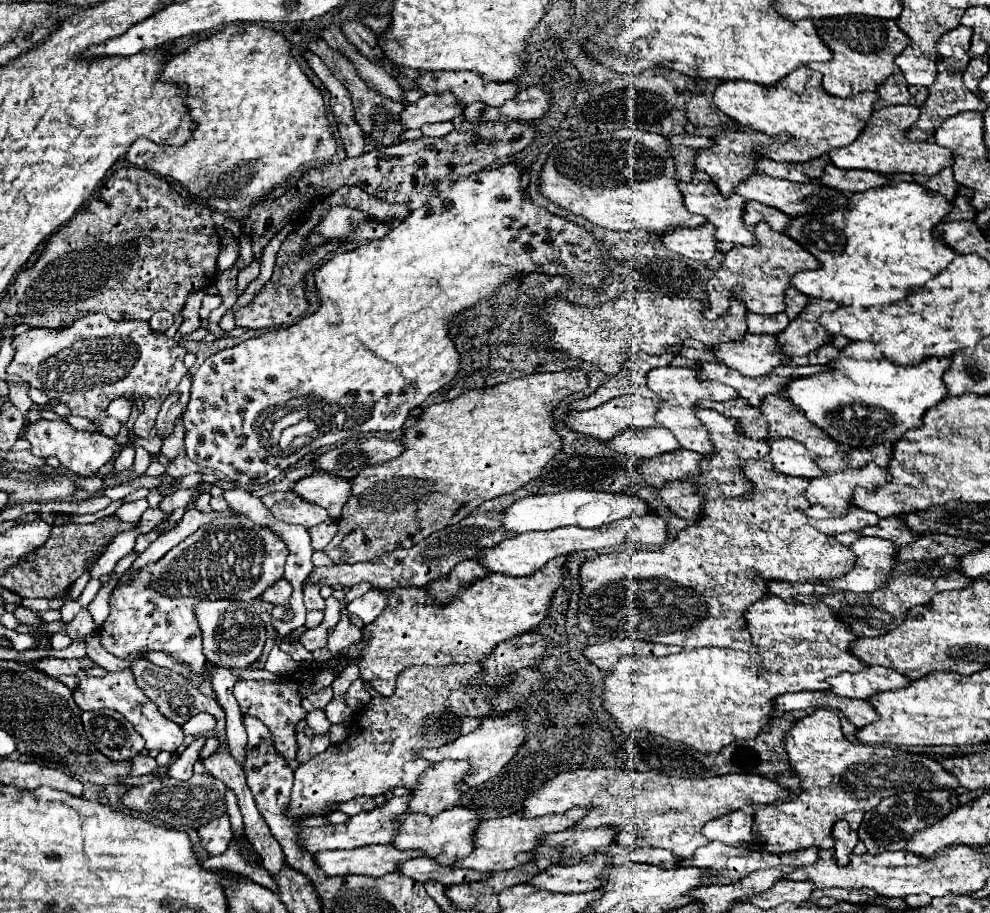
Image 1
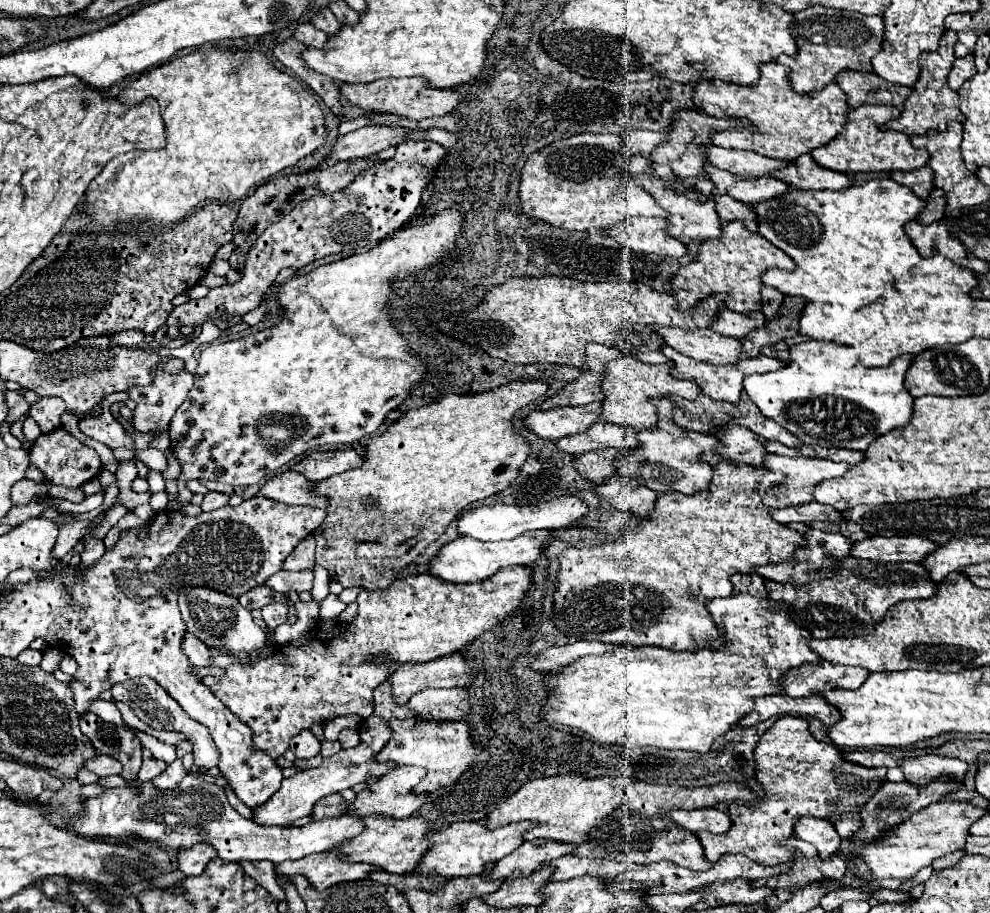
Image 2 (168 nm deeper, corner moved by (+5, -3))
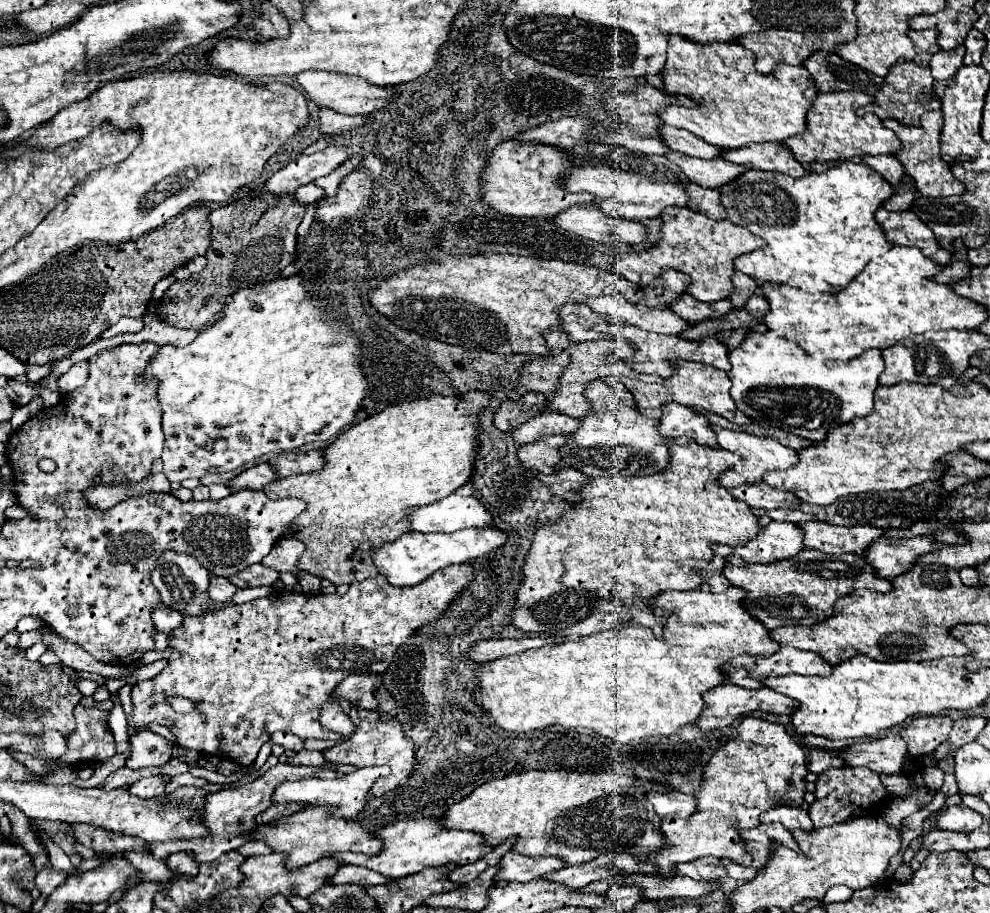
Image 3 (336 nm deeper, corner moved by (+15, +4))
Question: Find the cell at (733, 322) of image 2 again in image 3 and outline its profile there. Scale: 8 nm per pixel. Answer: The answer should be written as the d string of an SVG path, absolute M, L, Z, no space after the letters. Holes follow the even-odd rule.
M684 295L684 297L680 297L680 301L676 301L676 305L672 305L672 311L678 313L680 317L684 317L688 323L696 325L706 319L728 315L730 311L734 311L734 305L730 299L716 301L716 303L702 303L698 299L694 299L692 295Z

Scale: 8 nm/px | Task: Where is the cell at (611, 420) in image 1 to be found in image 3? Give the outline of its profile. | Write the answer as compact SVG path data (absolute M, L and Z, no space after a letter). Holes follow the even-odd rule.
M526 393L520 401L504 401L494 415L494 425L500 431L510 431L544 411L552 411L548 399L542 393Z

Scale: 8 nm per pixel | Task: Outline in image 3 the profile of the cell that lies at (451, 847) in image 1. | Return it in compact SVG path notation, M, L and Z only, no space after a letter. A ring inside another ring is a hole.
M304 807L302 811L280 819L274 825L260 825L258 831L252 833L252 839L262 839L274 851L288 855L288 869L296 869L314 861L320 861L332 853L364 853L364 855L378 855L382 851L382 841L360 821L334 817L330 807Z

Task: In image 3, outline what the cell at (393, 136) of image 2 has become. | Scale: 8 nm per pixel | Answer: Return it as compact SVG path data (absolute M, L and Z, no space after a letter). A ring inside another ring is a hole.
M328 145L322 151L316 151L312 155L300 155L296 161L288 163L280 171L276 171L262 187L260 193L294 193L300 185L312 183L318 177L324 177L332 173L338 165L342 165L348 159L348 147Z

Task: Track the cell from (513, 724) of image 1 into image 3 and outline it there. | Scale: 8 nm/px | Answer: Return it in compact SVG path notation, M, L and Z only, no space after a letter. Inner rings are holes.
M364 709L364 713L360 713L360 727L356 729L356 733L344 741L344 743L338 743L330 749L324 751L324 757L326 761L332 761L334 765L342 765L342 763L348 763L348 765L358 765L358 767L372 767L372 765L390 765L390 775L388 777L380 777L380 781L376 781L376 785L372 787L372 795L374 797L380 797L384 795L386 791L394 789L396 785L402 783L404 777L412 775L416 771L416 765L420 765L420 761L416 759L416 749L414 749L414 741L404 733L400 721L396 719L388 719L388 721L382 721L380 719L380 713L378 711L368 711Z

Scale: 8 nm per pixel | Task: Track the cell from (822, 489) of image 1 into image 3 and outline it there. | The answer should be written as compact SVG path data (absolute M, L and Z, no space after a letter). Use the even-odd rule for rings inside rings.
M716 427L716 435L720 441L722 449L728 449L736 455L740 455L744 459L744 465L740 469L730 469L728 473L724 473L724 477L720 479L720 483L724 487L740 487L740 485L756 485L764 481L764 475L770 471L778 471L778 469L790 469L798 463L798 451L792 447L784 447L780 441L770 439L770 437L756 437L744 431L728 431L722 427Z

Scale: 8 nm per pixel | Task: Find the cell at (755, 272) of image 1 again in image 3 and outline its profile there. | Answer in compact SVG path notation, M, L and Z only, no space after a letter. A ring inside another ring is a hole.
M670 207L664 209L662 217L662 241L642 253L624 255L614 263L614 271L628 281L650 285L656 281L656 275L662 273L662 269L672 267L676 271L686 273L692 279L692 285L688 287L688 293L700 301L720 301L732 295L732 275L734 275L734 259L756 251L764 247L764 241L758 235L752 235L746 227L734 225L730 221L710 219L698 211L692 211L688 207Z

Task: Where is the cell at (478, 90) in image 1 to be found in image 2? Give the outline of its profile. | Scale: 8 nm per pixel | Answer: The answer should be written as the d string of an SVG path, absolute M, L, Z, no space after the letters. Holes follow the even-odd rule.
M390 78L390 80L376 80L372 84L340 84L340 96L346 98L350 104L368 110L368 112L386 112L396 114L410 120L424 120L432 116L444 116L452 112L460 104L460 94L452 90L438 90L432 88L424 78Z

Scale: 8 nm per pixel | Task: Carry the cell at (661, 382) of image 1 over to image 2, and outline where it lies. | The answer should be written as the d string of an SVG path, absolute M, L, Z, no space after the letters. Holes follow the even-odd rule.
M622 356L622 358L614 358L606 364L602 392L604 392L602 422L612 422L612 424L644 430L644 428L656 428L656 422L658 422L656 408L648 402L650 396L676 394L676 396L694 400L694 396L700 394L700 388L690 380L678 380L678 378L670 376L668 364L644 364L630 356Z

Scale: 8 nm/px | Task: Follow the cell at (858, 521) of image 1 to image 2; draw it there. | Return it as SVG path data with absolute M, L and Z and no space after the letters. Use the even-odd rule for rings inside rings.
M810 502L810 504L800 504L800 506L786 506L786 508L770 508L770 516L774 520L786 524L786 522L842 522L840 512L834 508L826 508L824 504Z

